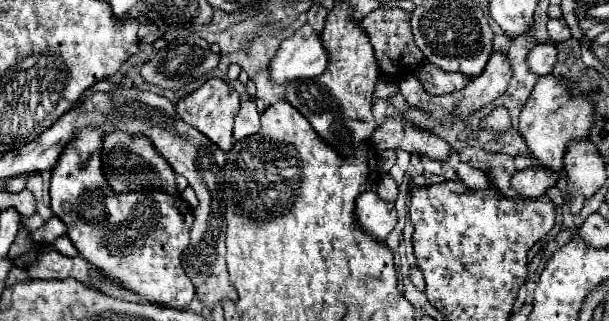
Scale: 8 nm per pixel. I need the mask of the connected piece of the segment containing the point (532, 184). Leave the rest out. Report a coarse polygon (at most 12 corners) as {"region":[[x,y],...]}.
{"region":[[542,165],[516,171],[514,191],[528,199],[556,187],[558,175]]}

